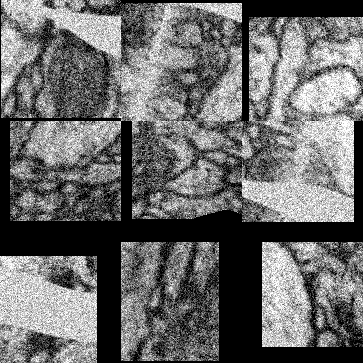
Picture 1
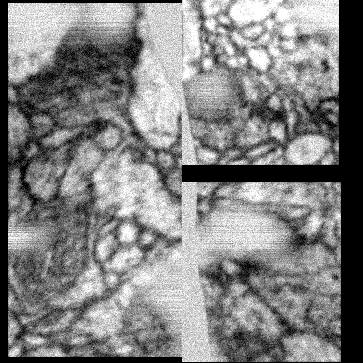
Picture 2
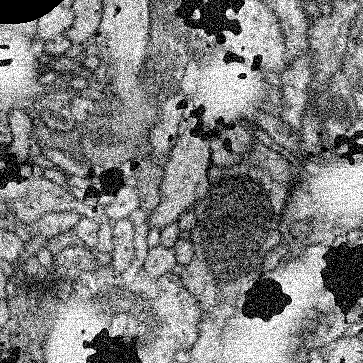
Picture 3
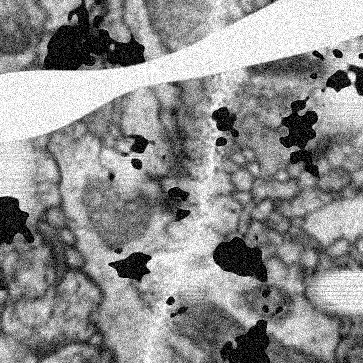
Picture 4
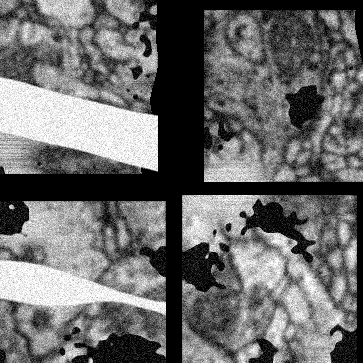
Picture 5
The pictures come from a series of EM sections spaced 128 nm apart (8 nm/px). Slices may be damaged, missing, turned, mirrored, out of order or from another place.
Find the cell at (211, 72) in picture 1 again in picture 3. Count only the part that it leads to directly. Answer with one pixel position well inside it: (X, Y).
(150, 179)

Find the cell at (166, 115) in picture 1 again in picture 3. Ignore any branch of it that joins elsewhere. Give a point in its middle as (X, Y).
(88, 232)

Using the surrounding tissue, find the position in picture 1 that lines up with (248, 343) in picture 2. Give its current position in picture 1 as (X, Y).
(143, 345)

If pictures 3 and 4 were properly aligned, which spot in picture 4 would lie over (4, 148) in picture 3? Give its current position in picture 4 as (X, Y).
(322, 143)

